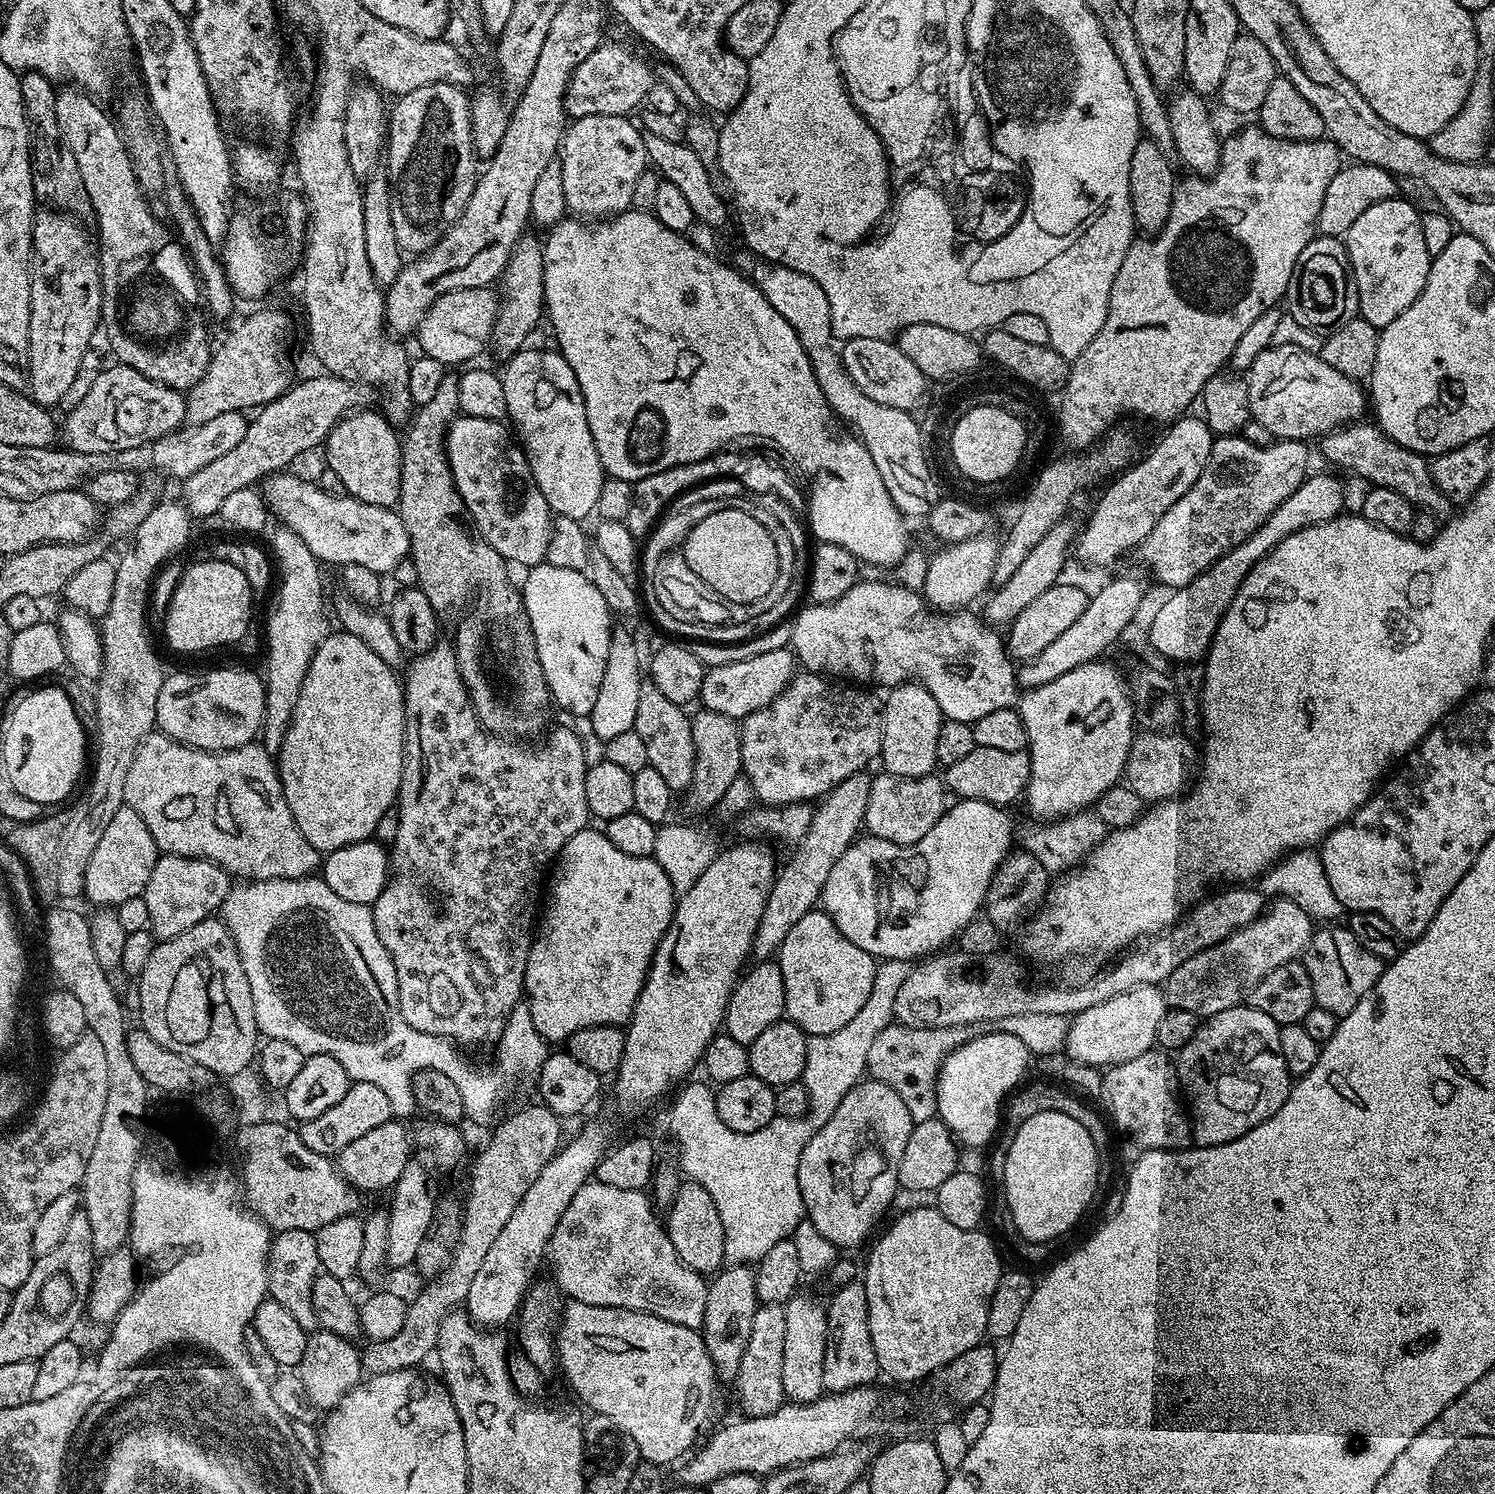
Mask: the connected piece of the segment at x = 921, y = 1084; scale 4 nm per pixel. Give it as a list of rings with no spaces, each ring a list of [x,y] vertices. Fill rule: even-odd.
[[[998,1019],[962,1023],[961,1026],[936,1028],[906,1027],[899,1022],[890,1023],[871,1043],[867,1054],[865,1071],[870,1078],[872,1076],[876,1081],[880,1082],[879,1085],[897,1091],[898,1096],[906,1105],[906,1110],[910,1112],[913,1123],[915,1125],[921,1124],[936,1116],[935,1082],[945,1058],[956,1050],[958,1046],[965,1045],[966,1042],[972,1041],[974,1038],[984,1037],[986,1034],[1000,1033],[999,1026]]]

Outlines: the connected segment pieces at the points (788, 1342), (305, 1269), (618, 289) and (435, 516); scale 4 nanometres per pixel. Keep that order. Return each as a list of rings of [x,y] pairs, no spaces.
[[[804,1290],[783,1305],[786,1318],[786,1338],[783,1347],[782,1390],[794,1404],[809,1404],[825,1395],[822,1382],[822,1362],[826,1362],[826,1338],[828,1337],[828,1314],[823,1303],[819,1304]]]
[[[286,1230],[276,1232],[271,1237],[268,1249],[268,1296],[278,1306],[283,1306],[290,1315],[309,1334],[317,1331],[318,1325],[314,1314],[314,1282],[322,1269],[318,1258],[316,1234],[306,1230]]]
[[[629,210],[611,218],[601,219],[599,222],[589,222],[584,218],[565,218],[555,224],[547,236],[548,241],[545,239],[542,244],[546,320],[552,323],[552,332],[556,335],[555,347],[570,364],[571,370],[574,370],[578,386],[581,387],[590,434],[593,435],[601,466],[611,479],[635,482],[644,478],[644,468],[636,468],[636,464],[628,460],[628,452],[624,452],[624,432],[628,432],[628,420],[632,420],[632,412],[636,412],[636,404],[656,404],[656,408],[660,408],[660,412],[668,416],[668,456],[664,456],[660,464],[652,464],[652,468],[664,470],[664,464],[678,466],[686,462],[698,462],[731,445],[728,443],[738,439],[739,436],[757,436],[760,440],[769,440],[770,443],[777,444],[804,471],[804,476],[808,479],[806,513],[808,512],[808,524],[812,527],[813,534],[817,536],[815,538],[817,541],[842,546],[865,565],[866,563],[899,565],[910,550],[904,513],[899,512],[894,506],[882,482],[882,474],[878,474],[878,466],[874,466],[874,458],[870,458],[870,450],[855,435],[848,436],[849,429],[826,402],[822,394],[822,386],[818,386],[818,378],[814,374],[810,358],[806,350],[802,350],[802,342],[798,342],[798,334],[794,334],[794,326],[790,326],[790,322],[786,322],[786,318],[782,318],[782,314],[778,314],[778,310],[774,310],[774,306],[766,302],[766,298],[752,285],[751,279],[745,273],[743,276],[742,273],[727,268],[722,261],[715,260],[711,251],[696,256],[698,246],[694,246],[687,235],[664,228],[662,222],[658,222],[656,215],[648,210]]]
[[[444,375],[430,402],[415,409],[406,428],[408,433],[403,433],[398,511],[402,526],[406,526],[406,534],[410,538],[410,558],[414,562],[414,570],[418,570],[418,587],[422,594],[426,594],[426,598],[430,598],[430,606],[434,606],[437,617],[449,616],[457,624],[456,640],[454,639],[456,665],[480,725],[493,736],[524,738],[520,736],[536,735],[547,720],[550,693],[542,674],[542,662],[538,658],[534,630],[526,614],[521,589],[512,585],[512,580],[508,577],[509,565],[498,554],[498,550],[488,545],[470,523],[462,498],[454,486],[444,442],[448,427],[460,412],[459,381],[459,375]]]

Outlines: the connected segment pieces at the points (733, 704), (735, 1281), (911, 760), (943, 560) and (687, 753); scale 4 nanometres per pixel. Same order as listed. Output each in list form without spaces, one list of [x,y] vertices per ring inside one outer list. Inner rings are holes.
[[[791,647],[767,651],[766,654],[754,654],[738,662],[726,662],[722,666],[708,668],[698,697],[703,707],[726,714],[737,722],[766,707],[797,675],[798,661]]]
[[[728,1264],[711,1277],[706,1294],[706,1314],[702,1335],[706,1350],[716,1366],[717,1377],[721,1381],[732,1382],[736,1379],[757,1307],[755,1267],[746,1264]]]
[[[918,682],[898,684],[882,700],[880,714],[880,754],[879,763],[884,763],[883,771],[902,779],[916,779],[929,775],[937,767],[938,730],[945,718],[940,713],[934,694]]]
[[[981,534],[941,549],[936,557],[933,555],[928,561],[922,595],[933,609],[944,614],[967,609],[971,600],[979,601],[989,591],[988,582],[996,576],[1000,540],[992,534]]]
[[[644,682],[641,683],[638,694],[638,714],[634,714],[634,730],[646,746],[648,767],[658,770],[658,775],[666,781],[666,786],[672,788],[673,793],[680,794],[687,790],[692,785],[696,757],[689,713],[681,705],[670,702],[670,698],[666,698],[666,694],[658,690],[658,686]]]

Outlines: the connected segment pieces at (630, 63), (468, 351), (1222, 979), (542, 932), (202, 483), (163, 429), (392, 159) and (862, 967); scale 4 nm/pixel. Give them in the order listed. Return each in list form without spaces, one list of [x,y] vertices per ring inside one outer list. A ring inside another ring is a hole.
[[[601,43],[594,54],[587,56],[568,79],[568,90],[564,93],[567,115],[572,118],[592,114],[628,116],[631,108],[645,103],[653,81],[651,66],[638,53],[620,44]]]
[[[491,287],[486,288],[467,288],[466,290],[454,290],[453,292],[447,292],[446,294],[442,294],[434,303],[428,308],[428,313],[423,316],[420,320],[420,325],[417,326],[416,331],[414,333],[414,340],[417,340],[420,343],[419,351],[423,353],[423,355],[429,356],[430,358],[438,358],[438,362],[442,362],[445,366],[452,366],[452,364],[464,364],[467,365],[469,362],[467,360],[472,360],[476,355],[479,354],[480,351],[485,347],[486,349],[489,347],[490,341],[492,339],[492,328],[496,324],[496,314],[500,311],[500,300],[498,299],[497,293],[493,291]]]
[[[1273,899],[1260,913],[1257,920],[1250,922],[1242,930],[1230,934],[1230,938],[1186,958],[1186,962],[1182,962],[1182,966],[1178,966],[1178,970],[1174,970],[1174,974],[1170,974],[1170,978],[1164,981],[1162,985],[1164,998],[1168,1001],[1169,1008],[1190,1010],[1201,1018],[1237,1007],[1248,993],[1258,986],[1258,982],[1262,982],[1262,978],[1266,978],[1266,974],[1270,974],[1270,970],[1303,957],[1306,949],[1312,943],[1313,931],[1314,920],[1308,916],[1306,911],[1302,910],[1302,907],[1296,905],[1292,900]]]
[[[595,826],[578,830],[578,834],[574,834],[574,838],[570,838],[570,842],[566,842],[566,846],[562,846],[555,868],[550,876],[550,884],[551,880],[553,884],[552,893],[549,896],[547,893],[546,903],[543,905],[542,915],[539,917],[538,927],[534,932],[532,949],[526,962],[524,992],[527,996],[526,1003],[530,1010],[530,1018],[534,1018],[534,1027],[538,1030],[538,1034],[549,1042],[555,1042],[555,1040],[567,1042],[570,1034],[574,1034],[583,1028],[610,1026],[611,1024],[624,1026],[632,1019],[632,1011],[636,1005],[636,999],[644,985],[648,968],[652,964],[652,955],[656,953],[658,942],[666,934],[666,930],[672,924],[672,917],[676,914],[678,893],[672,887],[672,879],[668,876],[668,870],[665,865],[658,863],[652,856],[634,858],[634,854],[622,854],[622,850],[618,850],[618,846],[614,846],[614,842],[610,842],[610,838],[605,836],[599,827],[595,828]]]
[[[319,374],[304,380],[301,384],[293,383],[287,392],[277,400],[271,400],[255,413],[249,423],[246,434],[234,450],[222,454],[215,462],[202,466],[198,474],[190,474],[182,481],[184,497],[182,503],[188,509],[188,515],[215,517],[222,502],[230,500],[230,494],[243,488],[259,485],[265,478],[283,472],[291,460],[299,458],[311,448],[319,449],[328,439],[330,430],[345,416],[363,409],[373,389],[359,383],[343,380],[335,374]]]
[[[116,362],[113,365],[93,378],[84,397],[62,420],[63,443],[73,452],[130,450],[171,436],[185,423],[188,402],[181,389],[154,382],[125,364]]]
[[[427,84],[426,86],[418,86],[418,90],[410,90],[410,94],[399,97],[395,101],[396,105],[391,105],[390,111],[386,116],[386,147],[382,152],[382,172],[383,175],[388,177],[388,193],[390,194],[390,223],[394,226],[394,238],[398,242],[401,253],[404,254],[419,254],[421,252],[428,252],[435,246],[435,244],[440,240],[440,237],[444,235],[444,232],[456,221],[462,213],[466,210],[466,202],[470,202],[470,194],[474,194],[474,186],[476,185],[478,179],[478,164],[476,168],[476,163],[478,163],[478,157],[476,154],[476,147],[472,145],[472,106],[470,103],[470,96],[465,89],[458,87],[456,84]]]
[[[813,910],[802,914],[790,934],[786,934],[778,963],[786,990],[784,1010],[787,1019],[793,1020],[808,1036],[814,1036],[842,1030],[842,1026],[862,1010],[874,986],[878,960],[854,946],[823,910]]]

